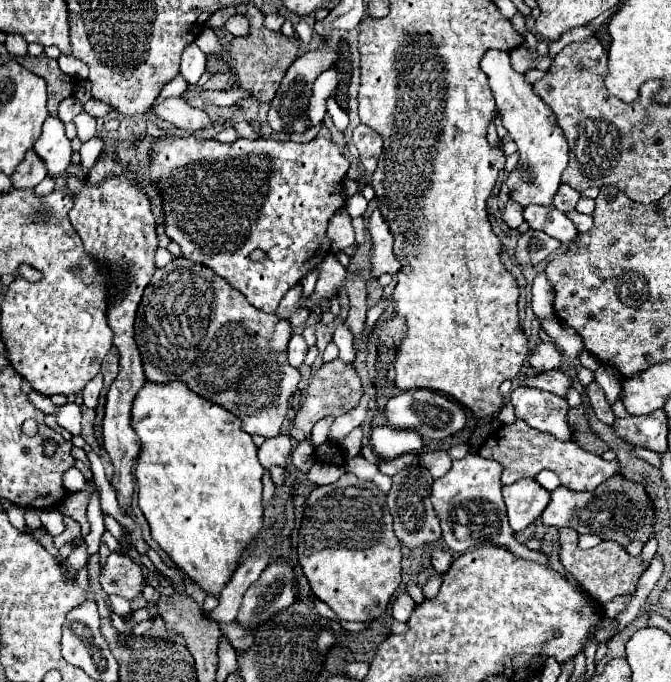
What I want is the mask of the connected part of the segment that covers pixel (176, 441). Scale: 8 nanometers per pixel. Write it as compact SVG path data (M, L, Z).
M180 381L144 383L134 399L132 427L142 439L142 451L136 461L138 507L150 525L152 539L202 591L218 599L242 553L264 527L260 481L264 469L256 457L254 441L242 429L240 417L188 391Z

